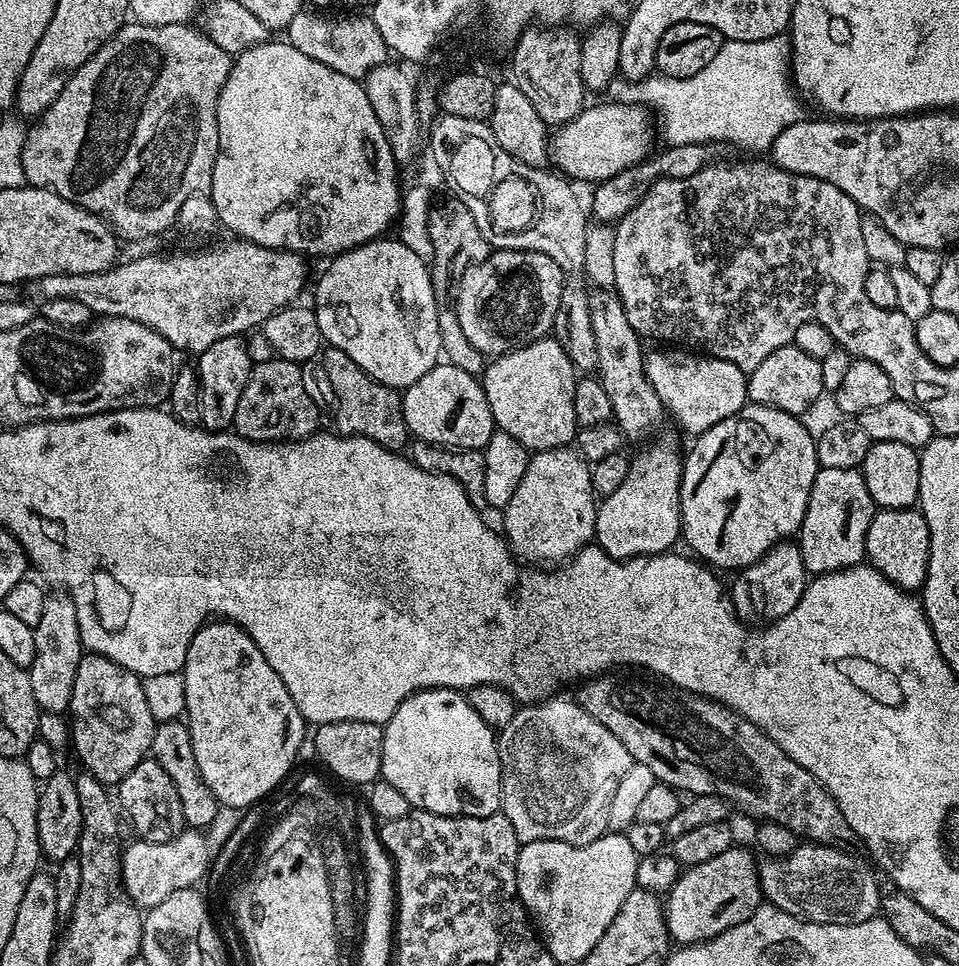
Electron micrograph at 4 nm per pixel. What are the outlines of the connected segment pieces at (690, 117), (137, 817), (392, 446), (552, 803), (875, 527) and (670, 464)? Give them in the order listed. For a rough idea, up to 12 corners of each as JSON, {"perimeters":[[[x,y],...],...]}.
{"perimeters":[[[783,35],[725,40],[690,78],[619,99],[665,145],[758,154],[801,119]],[[146,758],[115,789],[135,835],[185,831],[174,782]],[[345,351],[320,359],[335,431],[405,449],[401,395]],[[575,699],[499,729],[525,844],[589,844],[634,761]],[[915,507],[881,508],[862,552],[915,593],[928,573],[932,529]],[[682,452],[631,457],[596,509],[595,544],[629,560],[682,536]]]}

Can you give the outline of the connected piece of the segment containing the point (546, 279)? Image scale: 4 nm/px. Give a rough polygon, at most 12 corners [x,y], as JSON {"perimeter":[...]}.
{"perimeter":[[492,250],[454,303],[485,357],[553,331],[564,272],[546,254]]}

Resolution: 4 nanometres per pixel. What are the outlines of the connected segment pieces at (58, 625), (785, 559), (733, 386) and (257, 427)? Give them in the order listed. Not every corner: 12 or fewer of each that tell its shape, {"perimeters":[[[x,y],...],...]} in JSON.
{"perimeters":[[[67,591],[45,595],[28,669],[40,711],[67,713],[82,655]],[[782,540],[730,584],[745,622],[790,614],[806,587],[806,556]],[[649,351],[663,411],[699,434],[749,403],[747,375],[707,354]],[[253,363],[232,428],[257,444],[305,440],[322,410],[300,365]]]}

